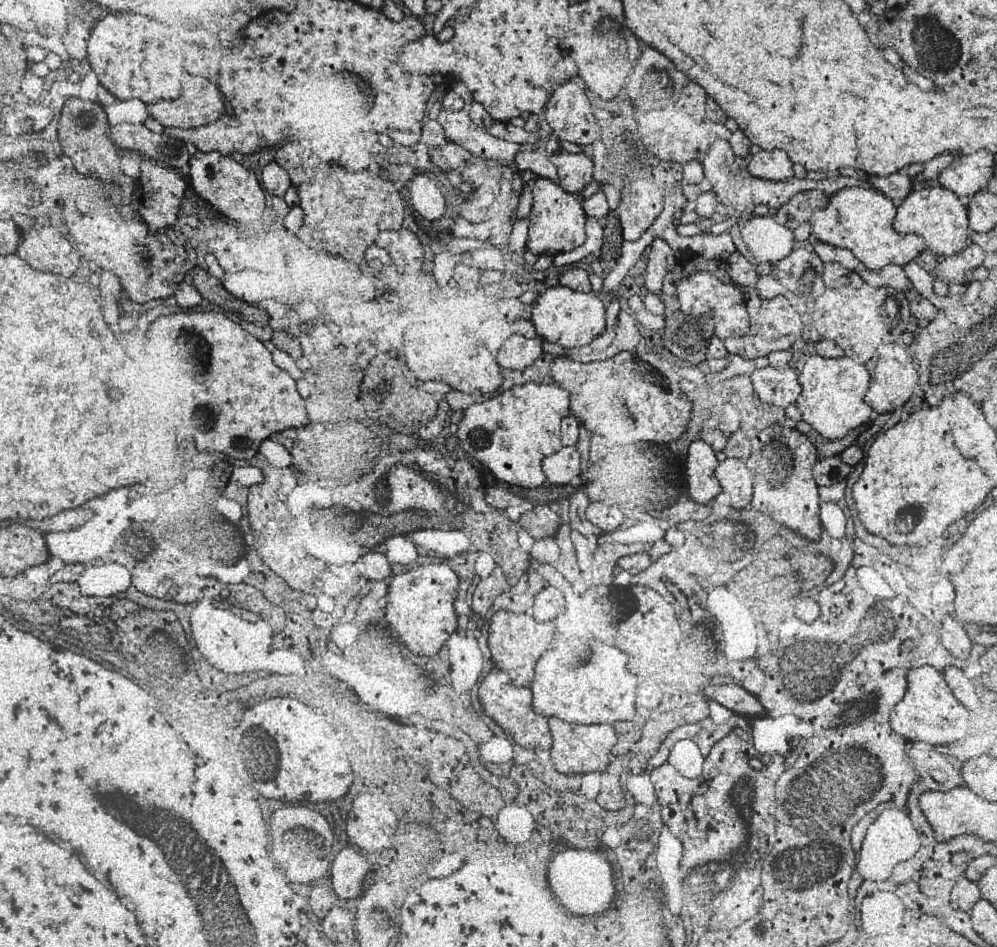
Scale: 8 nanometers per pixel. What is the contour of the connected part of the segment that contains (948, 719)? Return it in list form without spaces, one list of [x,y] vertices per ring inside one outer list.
[[[934,667],[912,669],[908,675],[908,693],[896,707],[892,729],[906,739],[922,739],[936,747],[966,739],[974,729],[974,711],[966,709],[944,681],[944,673]]]

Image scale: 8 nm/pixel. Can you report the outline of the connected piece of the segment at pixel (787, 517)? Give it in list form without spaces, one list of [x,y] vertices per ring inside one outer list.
[[[770,425],[768,429],[752,437],[752,455],[756,459],[752,505],[810,539],[818,539],[822,533],[822,523],[818,515],[822,501],[812,475],[816,453],[818,451],[814,443],[804,433],[784,425]]]

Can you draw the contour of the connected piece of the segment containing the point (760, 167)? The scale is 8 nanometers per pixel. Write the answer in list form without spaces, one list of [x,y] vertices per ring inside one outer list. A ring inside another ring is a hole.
[[[776,149],[776,151],[760,151],[758,155],[752,157],[748,169],[758,179],[788,181],[788,179],[794,177],[794,163],[780,149]]]

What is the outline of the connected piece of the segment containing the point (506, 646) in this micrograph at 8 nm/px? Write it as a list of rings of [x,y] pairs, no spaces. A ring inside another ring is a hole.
[[[496,611],[490,623],[490,637],[488,645],[496,665],[506,671],[514,685],[532,685],[534,683],[534,667],[544,651],[548,651],[556,639],[556,627],[552,621],[540,623],[534,619],[532,613],[510,613],[510,611]]]

